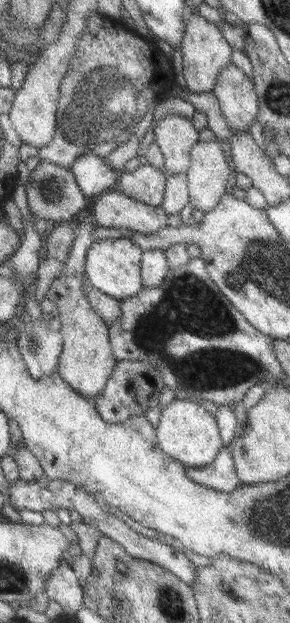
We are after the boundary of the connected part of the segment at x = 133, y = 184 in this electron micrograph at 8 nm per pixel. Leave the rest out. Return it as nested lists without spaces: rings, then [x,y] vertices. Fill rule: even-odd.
[[[141,163],[132,172],[119,172],[115,189],[131,199],[156,207],[163,199],[165,176],[163,171]]]

